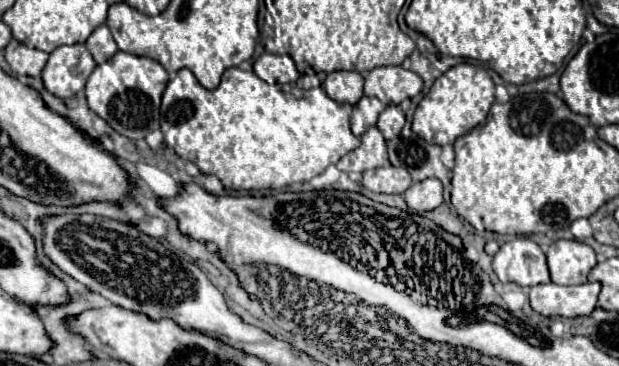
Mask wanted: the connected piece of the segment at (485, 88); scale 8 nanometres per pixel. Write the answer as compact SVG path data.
M461 63L443 73L429 93L421 99L413 117L413 133L421 139L437 145L449 145L457 137L469 133L475 125L483 123L489 115L489 109L495 101L495 83L491 81L489 72L479 65Z

